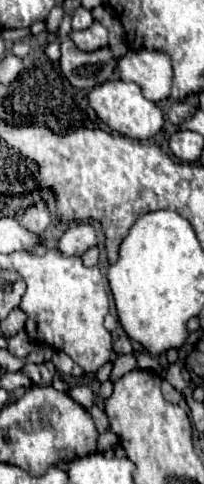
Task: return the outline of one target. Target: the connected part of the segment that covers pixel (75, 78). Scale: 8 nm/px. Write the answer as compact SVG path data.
M64 17L60 25L60 69L64 77L78 89L92 89L94 85L112 79L116 71L116 59L112 57L110 49L106 47L94 53L78 51L70 35L70 17Z

